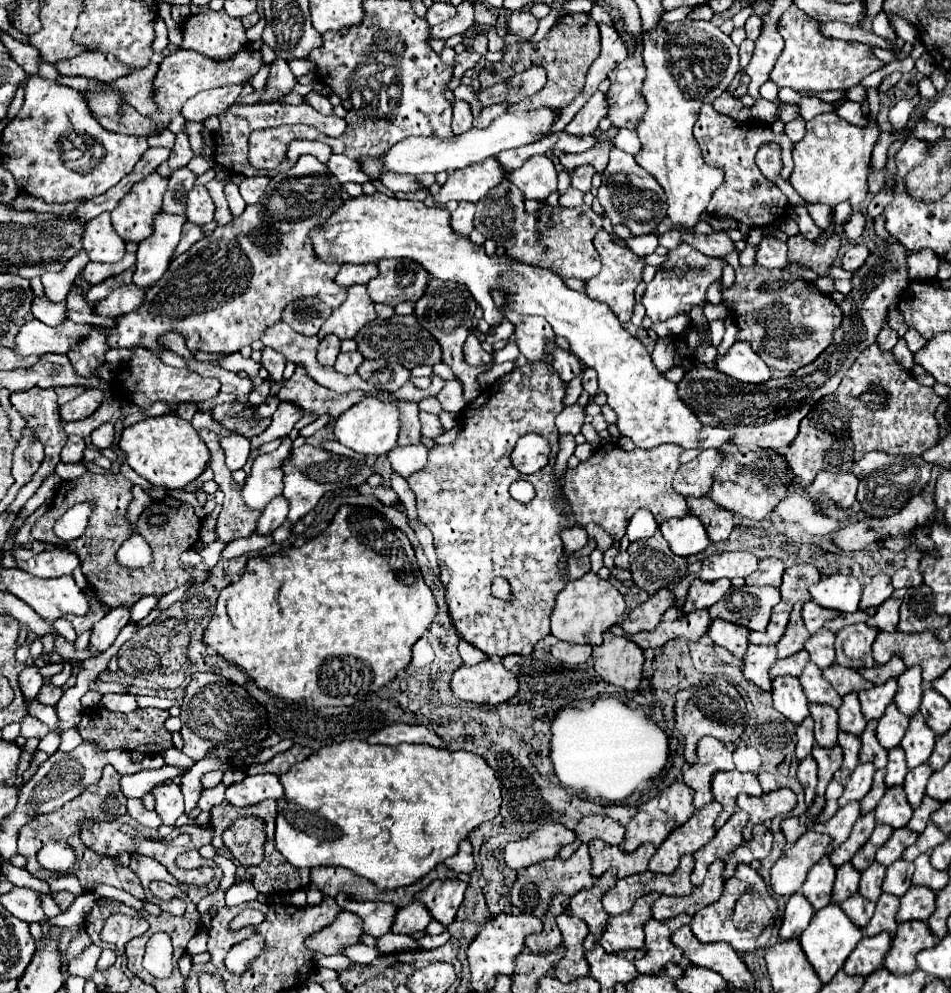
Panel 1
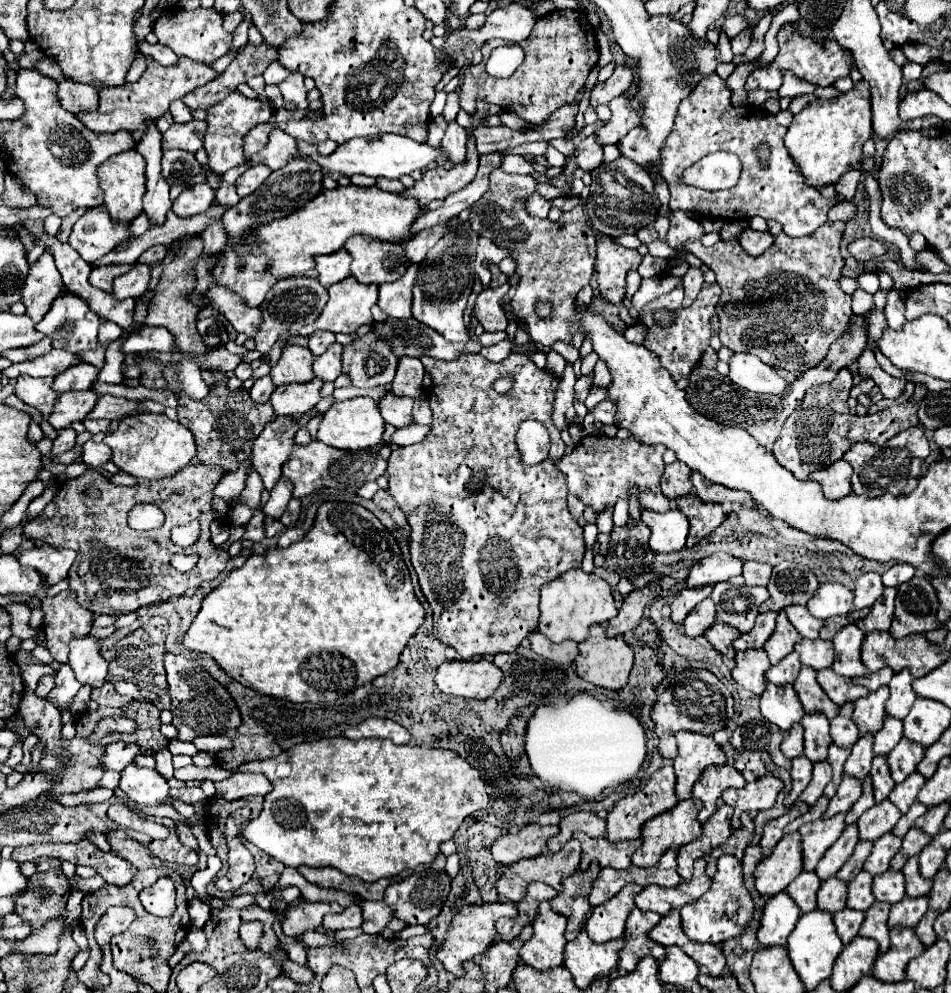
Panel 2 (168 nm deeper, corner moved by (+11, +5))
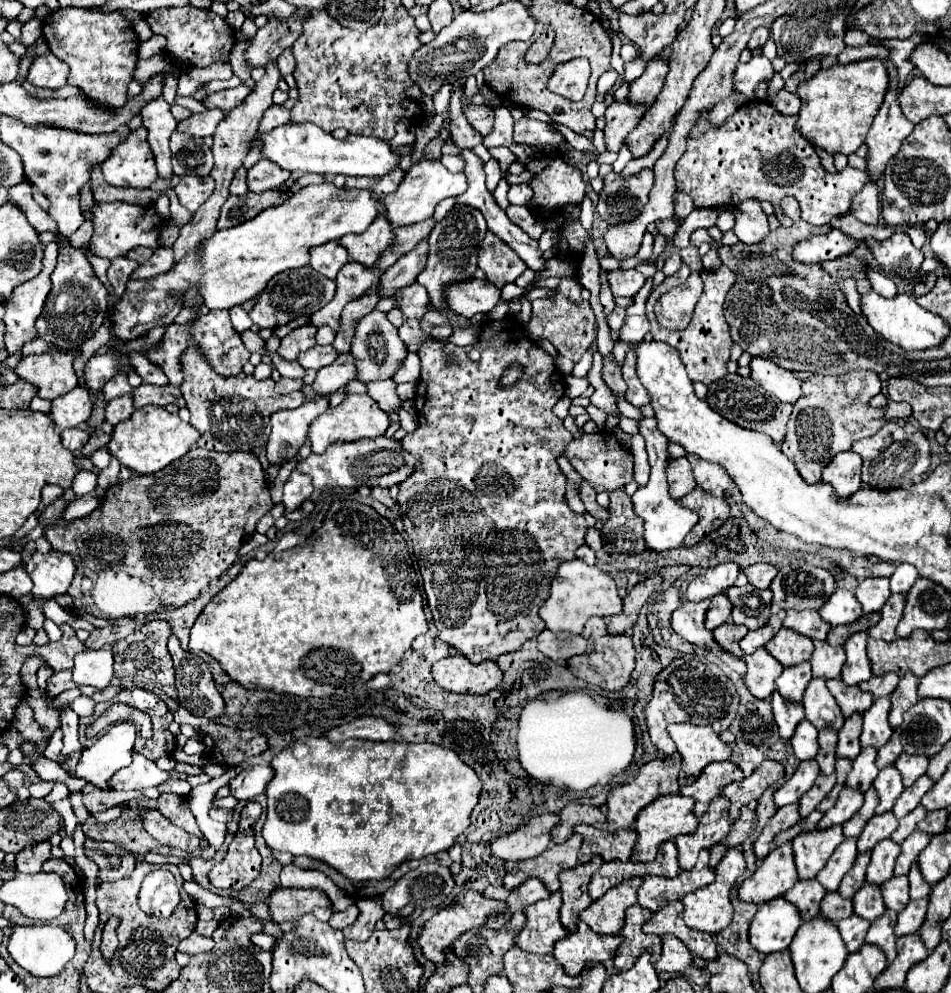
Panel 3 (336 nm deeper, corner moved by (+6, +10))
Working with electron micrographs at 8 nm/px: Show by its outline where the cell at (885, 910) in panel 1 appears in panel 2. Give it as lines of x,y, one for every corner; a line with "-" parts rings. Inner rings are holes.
875,902
875,904
865,912
865,922
863,922
861,928
859,928
859,936
877,940
879,952
885,952
885,950
889,948
887,914
889,914
889,904

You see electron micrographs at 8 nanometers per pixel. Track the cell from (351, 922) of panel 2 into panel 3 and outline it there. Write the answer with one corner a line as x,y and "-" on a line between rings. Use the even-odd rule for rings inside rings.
352,904
348,909
344,909
344,911
336,911
336,913
332,913
332,917
330,917
328,923
329,925
332,925
334,929
344,929
344,927
352,925
359,914
360,911
358,907
356,907
355,904

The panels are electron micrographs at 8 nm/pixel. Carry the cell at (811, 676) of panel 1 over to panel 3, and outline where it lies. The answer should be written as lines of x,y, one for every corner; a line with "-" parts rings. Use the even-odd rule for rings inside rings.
812,679
804,693
804,709
806,709
806,719
822,729
834,729
840,731
844,717
840,713
840,707
836,707
836,699
832,699
826,681
824,679

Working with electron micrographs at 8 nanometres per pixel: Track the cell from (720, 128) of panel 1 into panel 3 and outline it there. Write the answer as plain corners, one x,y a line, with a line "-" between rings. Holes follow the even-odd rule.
750,101
738,107
722,127
712,127
706,115
700,115
674,175
678,189
688,193
698,209
734,209
746,199
770,201
782,227
794,223
780,209
780,201
786,195
798,199
804,221
810,225
826,225
834,217
850,211
854,195
868,181
866,171
858,171
850,165
842,171
828,173
820,165
820,157
812,143
796,131
796,115
780,115
766,101

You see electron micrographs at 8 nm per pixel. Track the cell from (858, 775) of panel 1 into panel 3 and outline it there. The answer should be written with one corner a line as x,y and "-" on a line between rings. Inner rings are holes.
844,787
838,795
838,801
832,809
824,813
824,817
818,823
818,829
828,829
832,825
844,825
864,803
864,795
860,791

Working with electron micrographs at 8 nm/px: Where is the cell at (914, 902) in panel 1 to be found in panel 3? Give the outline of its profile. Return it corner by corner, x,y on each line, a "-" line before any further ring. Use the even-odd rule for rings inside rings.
926,899
910,901
908,907
898,915
898,923
894,927
894,935
896,937
904,937
904,935
910,935
910,933
916,933
920,929
922,921
924,921
926,907
928,907

